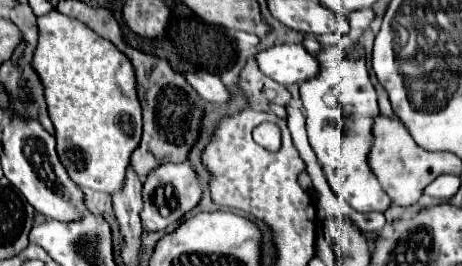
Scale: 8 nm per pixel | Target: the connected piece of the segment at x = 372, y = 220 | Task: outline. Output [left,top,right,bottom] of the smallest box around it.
[362,212,387,233]

